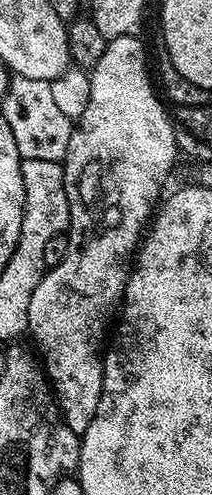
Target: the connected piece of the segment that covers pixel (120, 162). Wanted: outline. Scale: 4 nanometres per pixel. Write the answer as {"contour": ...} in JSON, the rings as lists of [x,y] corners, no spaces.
{"contour":[[[106,43],[103,58],[89,72],[91,102],[87,102],[87,110],[83,110],[79,123],[74,127],[69,139],[69,145],[67,146],[67,154],[63,161],[65,189],[67,190],[67,202],[69,203],[67,254],[63,258],[63,262],[59,262],[54,268],[46,271],[45,277],[39,282],[39,286],[35,286],[35,294],[31,294],[28,335],[30,337],[33,335],[33,340],[37,343],[38,349],[36,348],[36,351],[39,353],[39,359],[44,367],[46,377],[51,385],[51,391],[55,397],[55,403],[64,419],[65,425],[72,432],[78,434],[85,432],[87,426],[91,426],[91,418],[95,418],[95,410],[99,406],[101,387],[103,386],[103,370],[101,369],[101,361],[103,359],[102,348],[107,340],[105,327],[108,326],[109,319],[112,316],[114,319],[115,313],[122,303],[125,294],[125,283],[129,281],[129,273],[131,271],[131,257],[139,247],[139,241],[143,236],[143,226],[150,223],[155,211],[155,205],[162,199],[163,191],[161,192],[161,187],[164,186],[165,179],[168,178],[169,171],[172,170],[173,163],[177,160],[177,136],[179,137],[179,132],[175,127],[174,121],[171,119],[170,113],[169,116],[165,113],[164,106],[157,101],[157,96],[153,93],[153,84],[149,81],[149,70],[151,74],[151,68],[150,65],[149,68],[145,65],[145,52],[141,48],[128,48],[125,44],[128,43]]]}

